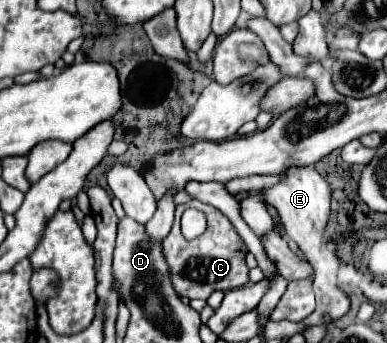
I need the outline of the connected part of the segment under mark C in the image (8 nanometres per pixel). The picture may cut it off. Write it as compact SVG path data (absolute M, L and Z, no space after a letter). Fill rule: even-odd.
M189 201L185 205L179 205L175 211L175 221L173 221L171 233L167 235L167 239L163 239L163 253L171 267L173 287L179 293L179 297L199 299L201 295L211 295L217 289L227 291L227 289L237 289L237 287L243 287L249 283L249 267L245 263L245 255L249 253L247 245L237 235L235 227L229 223L229 219L211 205L205 205L199 201ZM187 207L201 209L207 215L207 231L193 241L183 239L181 229L179 229L181 213Z

